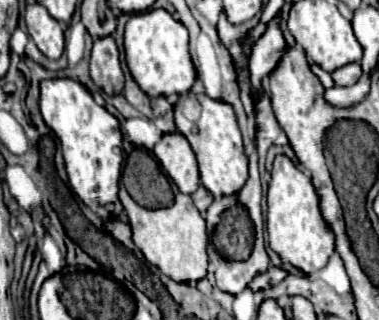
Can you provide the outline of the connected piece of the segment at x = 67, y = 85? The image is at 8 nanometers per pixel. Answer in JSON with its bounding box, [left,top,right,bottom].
[39,78,124,218]

